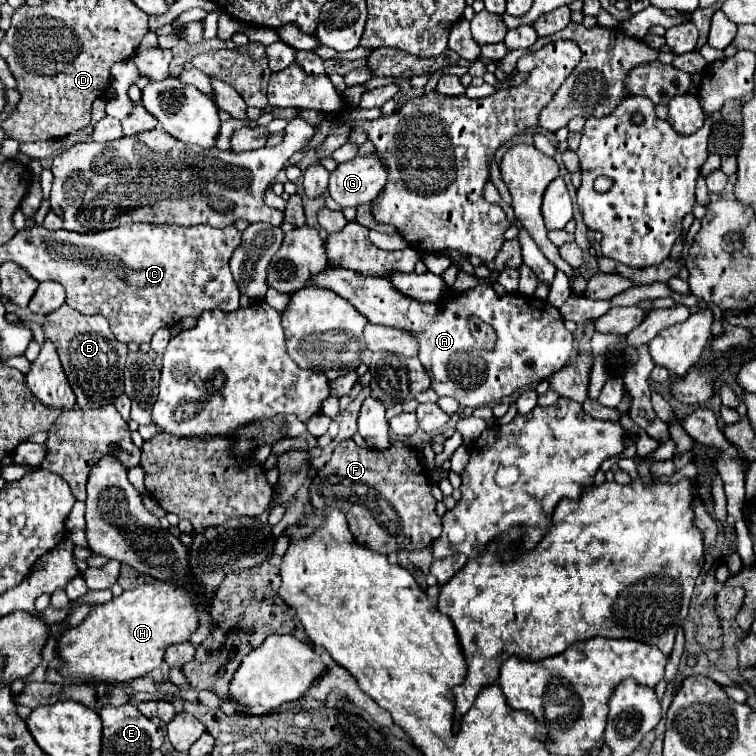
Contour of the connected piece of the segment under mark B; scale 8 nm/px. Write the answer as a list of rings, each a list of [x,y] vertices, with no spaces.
[[[69,305],[45,315],[45,337],[57,345],[65,375],[77,397],[81,409],[111,405],[123,393],[123,371],[127,359],[127,345],[119,343],[109,325],[97,317],[81,315]]]

